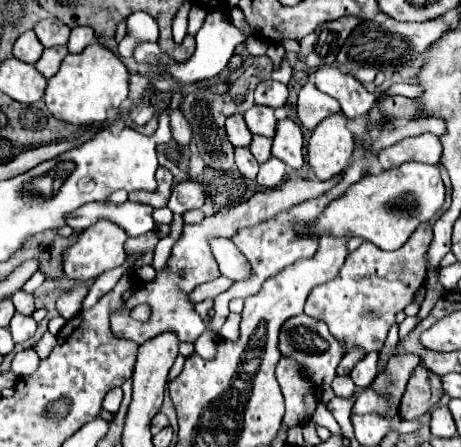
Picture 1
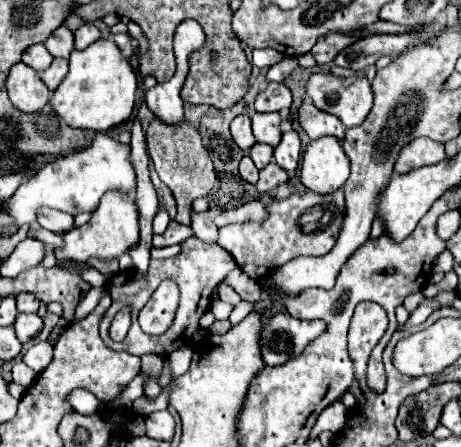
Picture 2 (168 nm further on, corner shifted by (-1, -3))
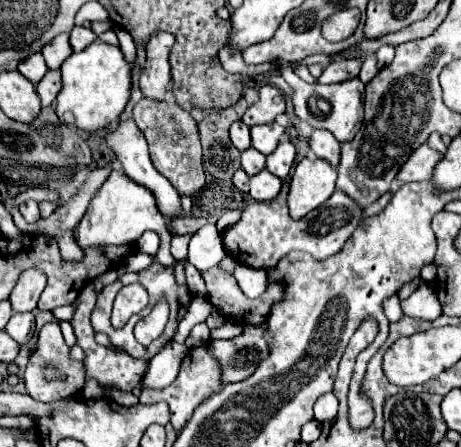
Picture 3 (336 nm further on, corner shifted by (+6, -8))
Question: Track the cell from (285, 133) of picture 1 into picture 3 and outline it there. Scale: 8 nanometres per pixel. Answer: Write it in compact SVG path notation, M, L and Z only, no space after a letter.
M289 140L279 142L277 150L267 156L267 170L279 178L285 178L295 160L295 146Z

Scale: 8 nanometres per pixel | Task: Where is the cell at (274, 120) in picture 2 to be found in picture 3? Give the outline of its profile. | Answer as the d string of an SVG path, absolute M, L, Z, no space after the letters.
M271 122L265 126L251 126L251 146L267 156L277 148L283 130L285 128L277 122Z

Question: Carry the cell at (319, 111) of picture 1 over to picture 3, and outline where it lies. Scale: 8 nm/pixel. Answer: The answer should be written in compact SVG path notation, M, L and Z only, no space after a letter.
M313 128L311 136L309 136L309 148L323 160L327 160L331 166L339 164L339 150L341 150L341 142L327 130L319 130Z

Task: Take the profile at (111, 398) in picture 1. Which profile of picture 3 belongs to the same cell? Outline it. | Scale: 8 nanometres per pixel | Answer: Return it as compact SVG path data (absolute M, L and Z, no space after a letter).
M169 342L159 354L155 354L149 362L147 362L147 372L141 378L141 388L165 388L169 386L177 372L179 372L179 364L185 358L185 352L189 348L185 344L177 344L177 342Z

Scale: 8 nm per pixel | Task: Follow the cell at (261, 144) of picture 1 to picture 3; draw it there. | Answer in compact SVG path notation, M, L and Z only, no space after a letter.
M253 146L247 148L245 152L241 152L241 168L249 176L255 176L257 172L261 172L265 168L265 154L261 154L259 150L255 150Z

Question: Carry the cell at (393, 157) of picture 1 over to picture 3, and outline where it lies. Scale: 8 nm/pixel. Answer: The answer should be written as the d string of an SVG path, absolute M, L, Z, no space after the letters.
M423 144L401 166L397 178L401 182L421 182L421 180L429 180L433 176L433 168L435 168L435 164L437 164L439 158L441 158L439 152L435 152L427 144Z

